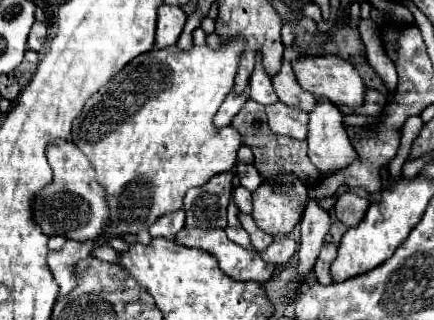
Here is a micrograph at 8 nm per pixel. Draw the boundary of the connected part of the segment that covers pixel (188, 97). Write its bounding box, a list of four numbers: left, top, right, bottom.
[47,40,245,296]

